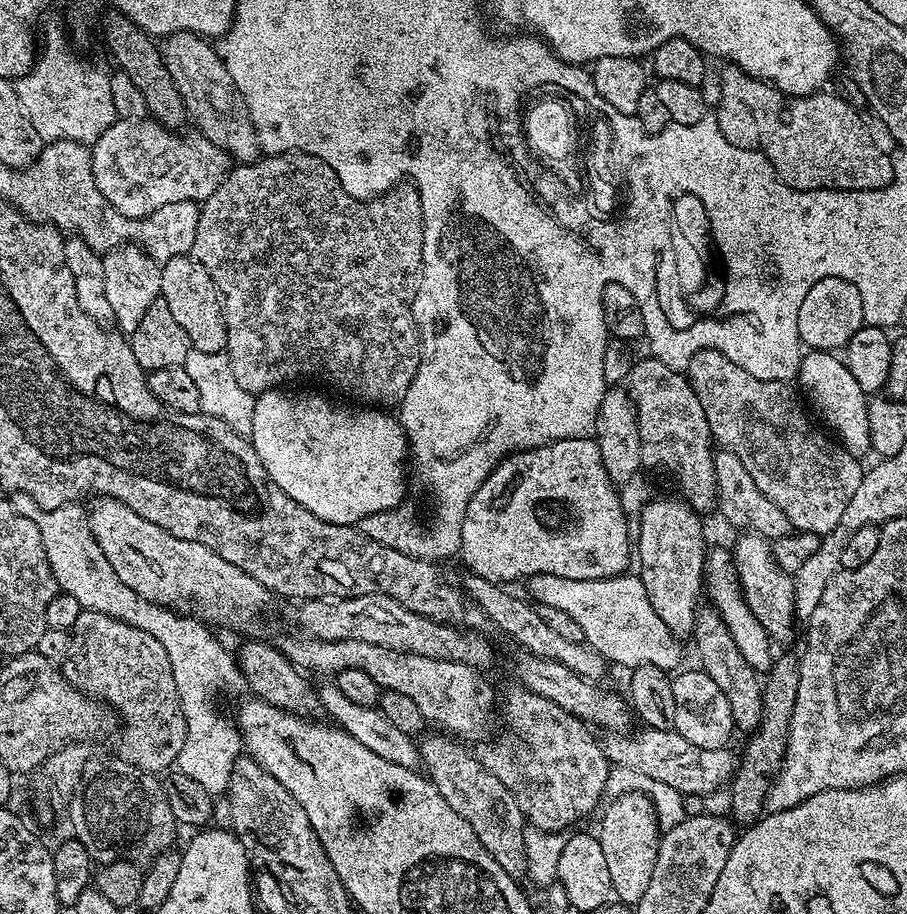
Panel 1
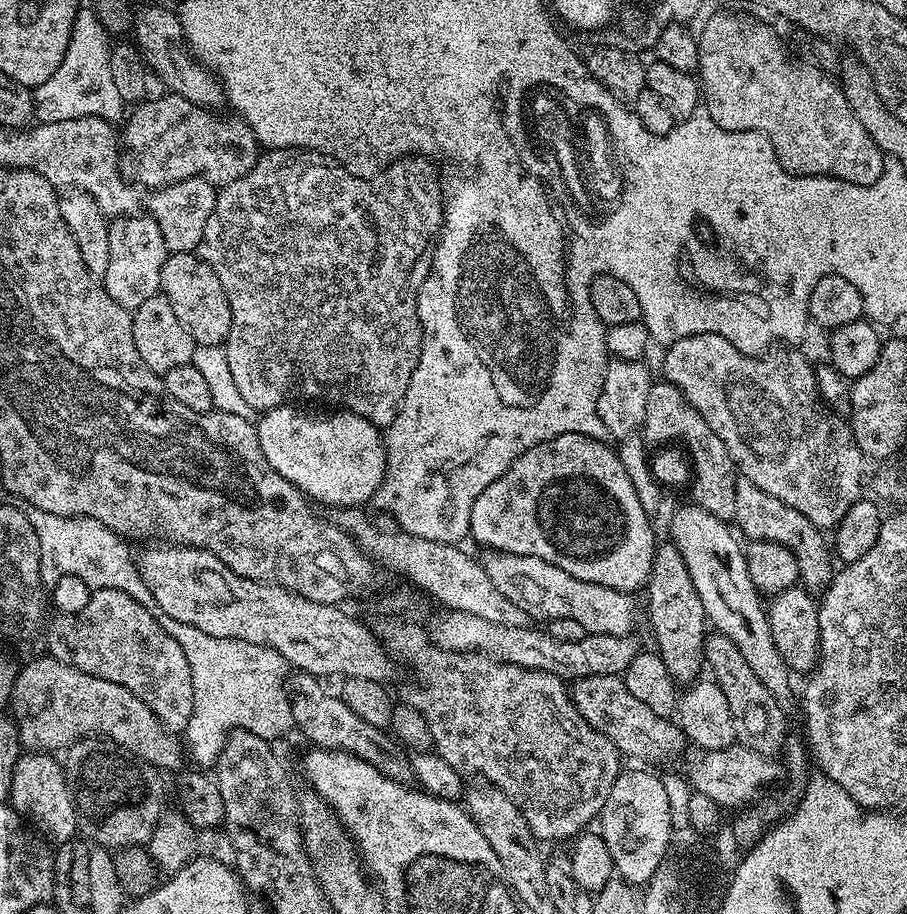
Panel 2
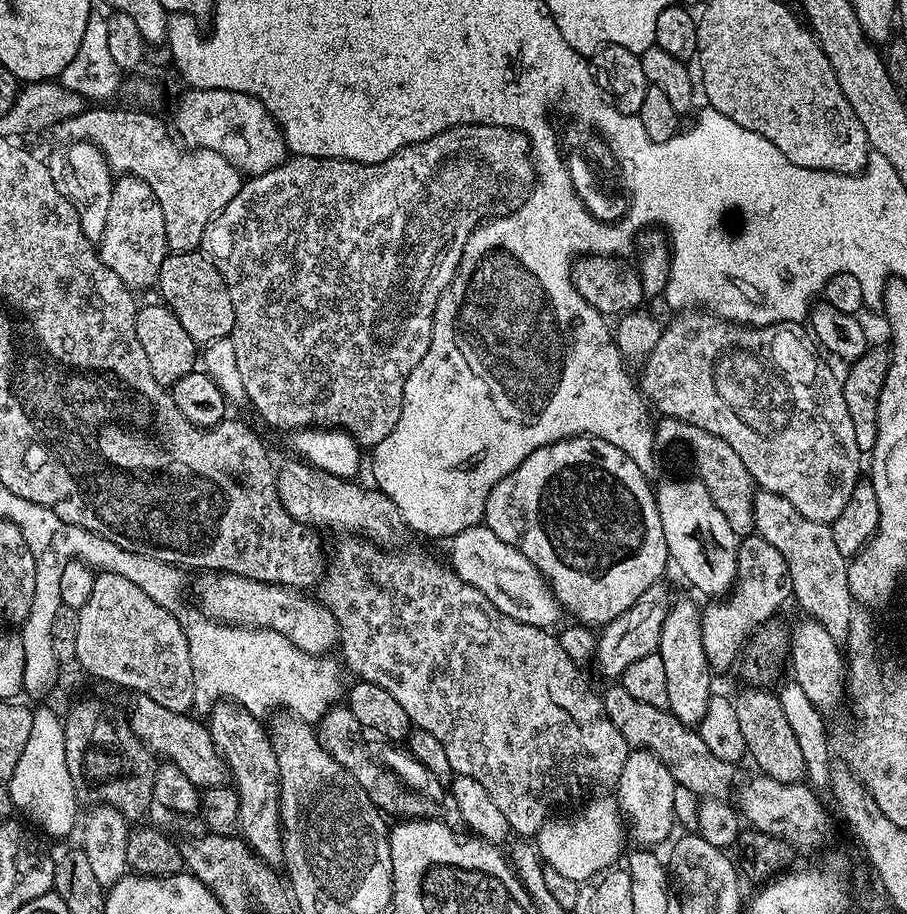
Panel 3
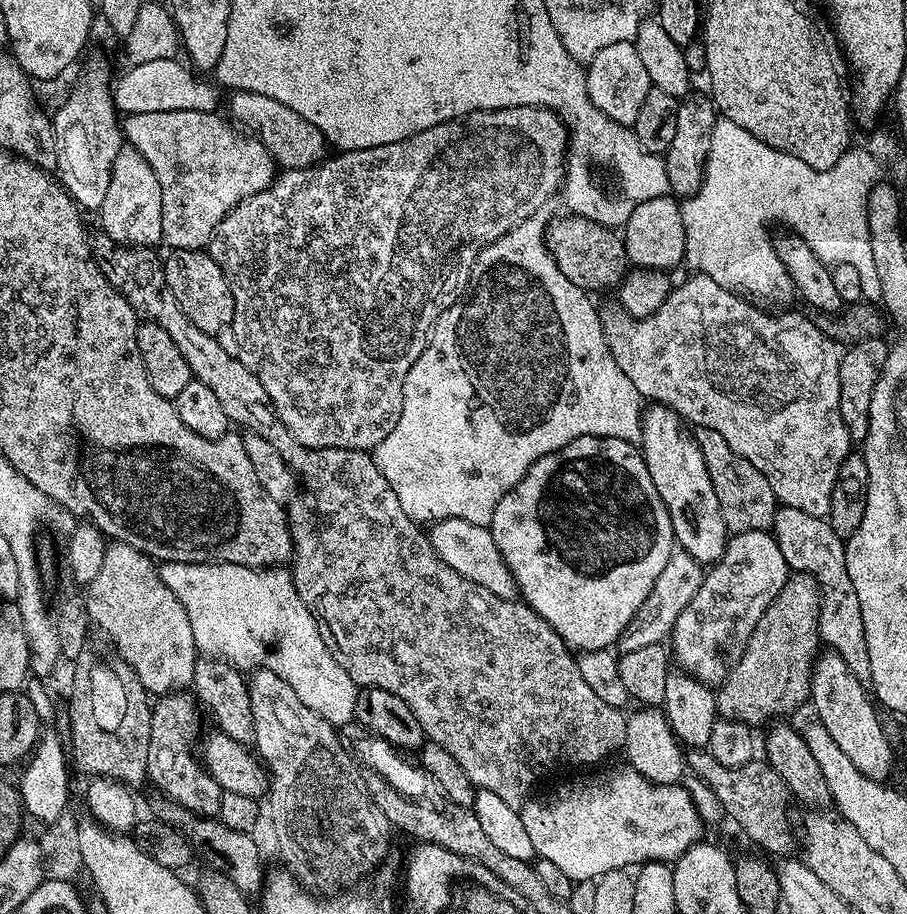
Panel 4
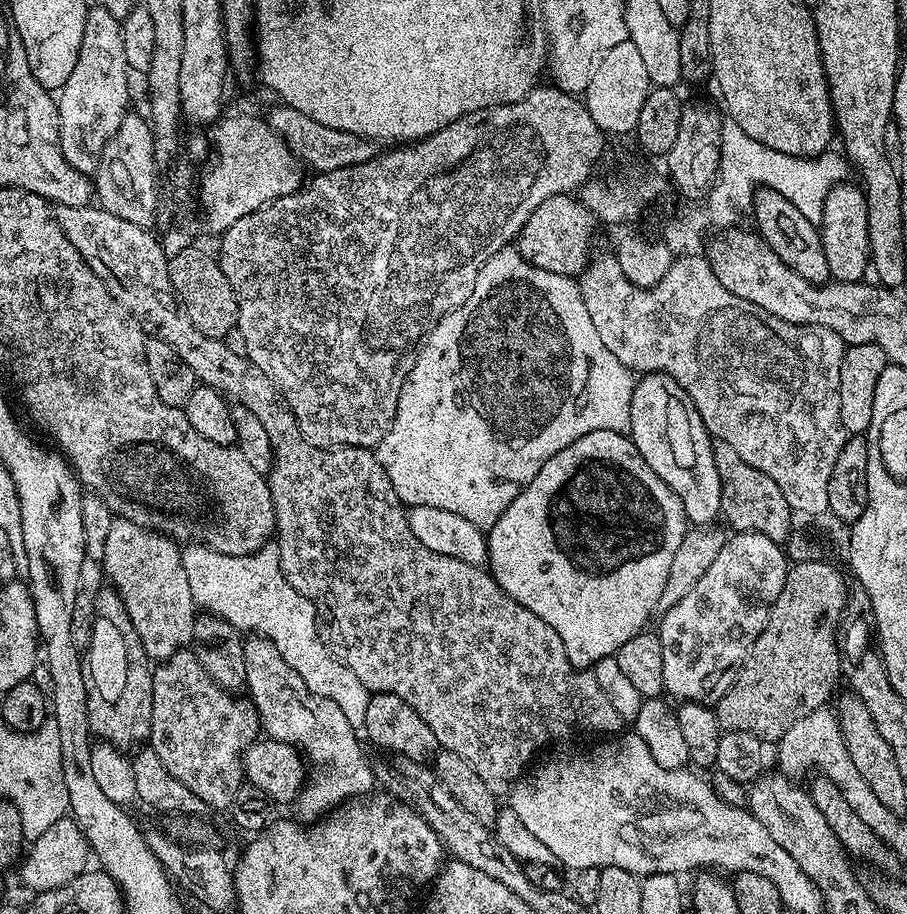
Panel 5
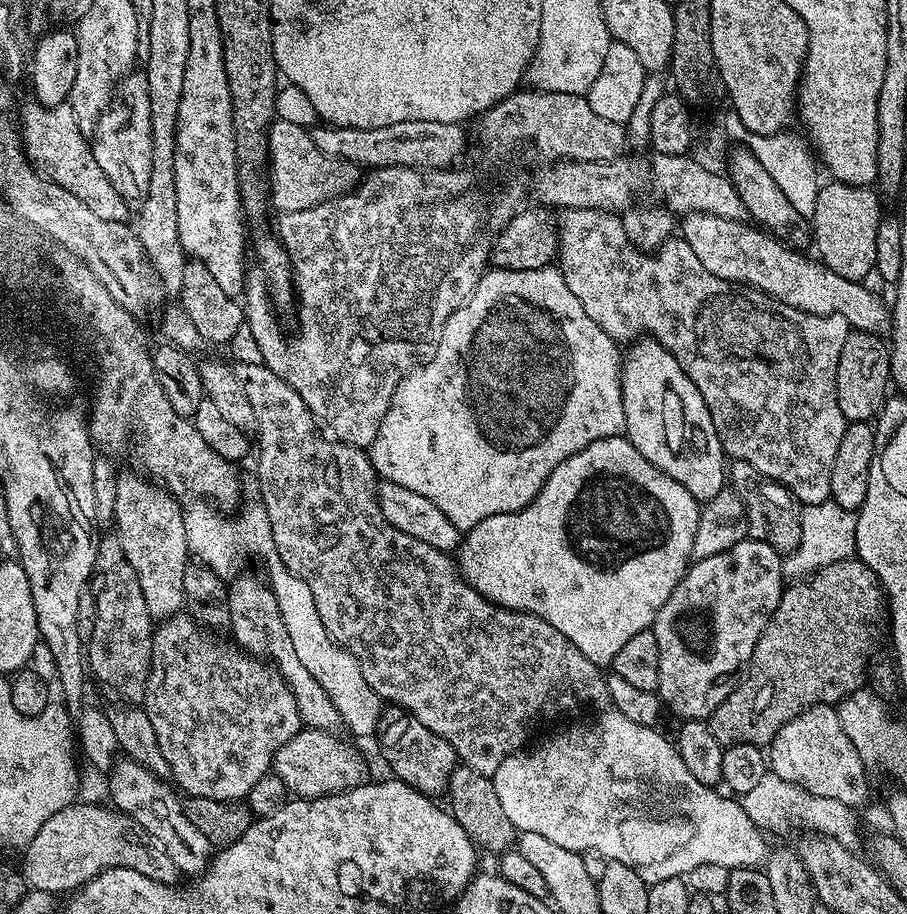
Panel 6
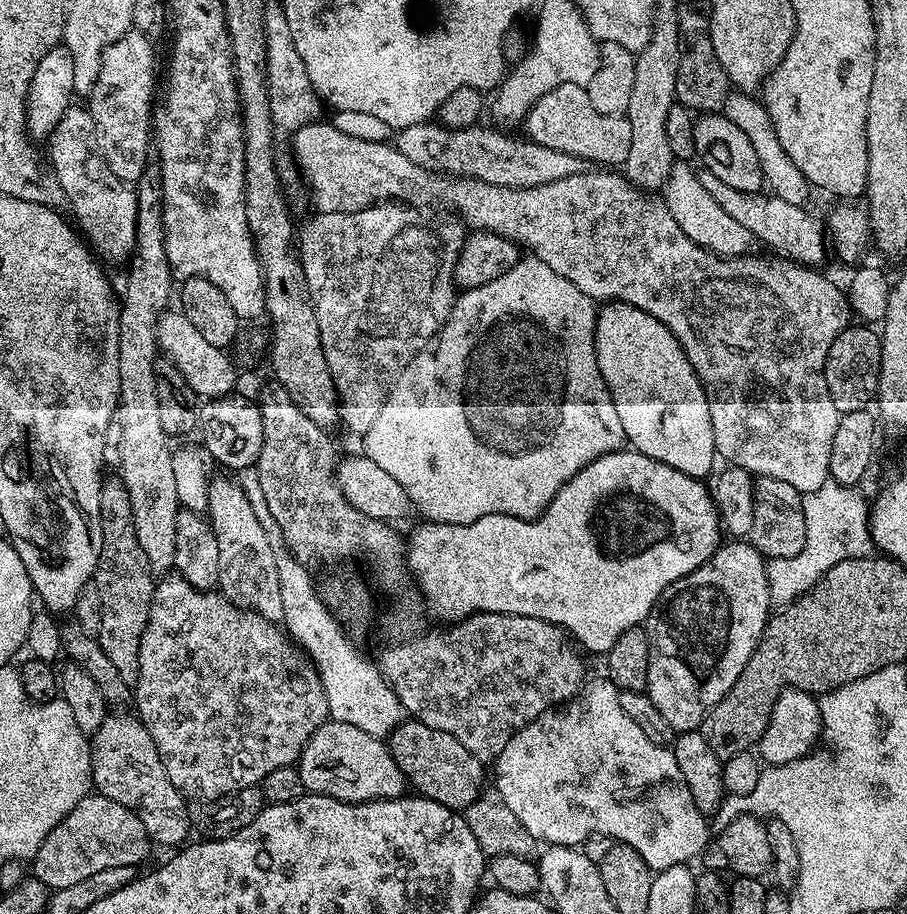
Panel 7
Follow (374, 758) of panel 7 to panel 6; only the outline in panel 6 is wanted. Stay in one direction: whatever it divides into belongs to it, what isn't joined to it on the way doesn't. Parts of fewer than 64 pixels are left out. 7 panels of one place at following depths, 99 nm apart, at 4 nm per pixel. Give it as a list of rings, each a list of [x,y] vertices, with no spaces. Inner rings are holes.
[[[301,727],[290,742],[276,751],[272,759],[271,771],[288,788],[293,797],[317,800],[320,796],[330,796],[334,792],[344,792],[365,783],[368,768],[360,757],[360,752],[352,744],[336,737],[337,733],[323,728]]]

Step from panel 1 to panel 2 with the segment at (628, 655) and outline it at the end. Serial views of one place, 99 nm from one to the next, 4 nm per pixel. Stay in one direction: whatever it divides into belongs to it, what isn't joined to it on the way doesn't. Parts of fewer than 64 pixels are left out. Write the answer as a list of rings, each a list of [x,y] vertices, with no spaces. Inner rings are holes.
[[[495,550],[489,551],[487,555],[488,557],[483,557],[482,563],[486,575],[490,577],[490,582],[494,582],[495,588],[505,598],[510,598],[510,602],[514,602],[514,606],[520,607],[533,621],[547,622],[554,618],[574,618],[574,622],[579,622],[585,633],[594,636],[602,634],[610,634],[611,636],[633,635],[632,627],[636,624],[636,604],[632,601],[635,599],[629,593],[610,590],[606,586],[598,586],[594,582],[582,582],[582,578],[574,578],[570,574],[566,574],[566,570],[558,570],[558,566],[554,566],[542,558]]]

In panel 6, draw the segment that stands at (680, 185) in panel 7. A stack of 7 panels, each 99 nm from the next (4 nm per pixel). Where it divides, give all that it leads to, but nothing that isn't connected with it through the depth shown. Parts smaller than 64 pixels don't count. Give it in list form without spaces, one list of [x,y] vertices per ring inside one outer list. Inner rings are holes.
[[[690,212],[679,221],[678,232],[684,241],[694,250],[698,262],[723,280],[729,280],[731,284],[742,284],[750,288],[756,288],[764,292],[773,300],[786,308],[797,308],[810,314],[829,316],[830,314],[842,314],[846,318],[849,329],[857,332],[875,332],[884,334],[890,328],[890,308],[876,292],[871,292],[864,282],[851,281],[842,278],[839,274],[827,268],[819,259],[807,260],[803,251],[789,248],[785,241],[753,226],[743,220],[731,220],[730,218],[718,218],[718,214],[706,214],[705,212]]]

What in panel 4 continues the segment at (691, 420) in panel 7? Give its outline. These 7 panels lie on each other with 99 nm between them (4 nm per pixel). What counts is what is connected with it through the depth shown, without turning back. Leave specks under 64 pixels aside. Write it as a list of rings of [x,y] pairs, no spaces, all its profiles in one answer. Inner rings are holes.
[[[652,402],[642,412],[639,443],[650,478],[670,514],[675,543],[700,564],[715,564],[730,533],[722,522],[718,497],[710,486],[710,474],[706,474],[706,462],[693,429],[672,408]]]

